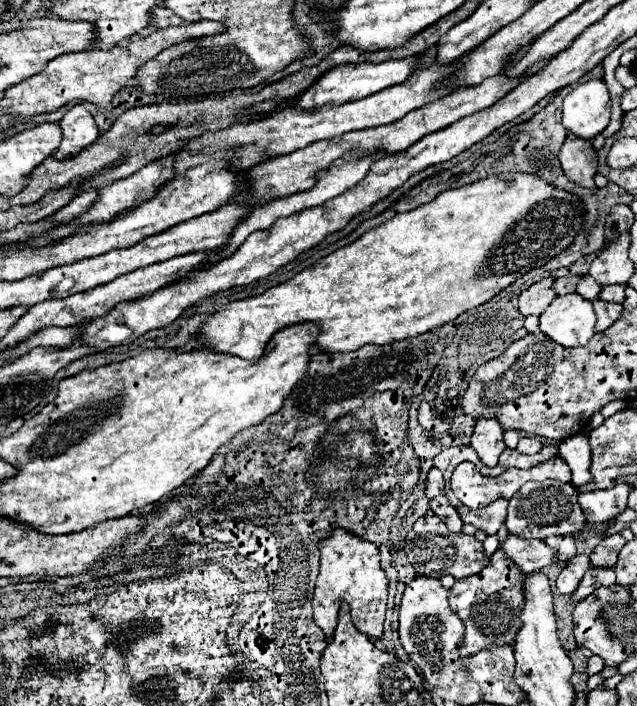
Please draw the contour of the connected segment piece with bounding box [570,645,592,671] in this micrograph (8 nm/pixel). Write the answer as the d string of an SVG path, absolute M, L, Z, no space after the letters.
M578 645L578 647L576 647L576 649L572 651L572 653L570 653L570 659L574 661L574 665L576 665L576 669L580 671L580 669L584 669L584 667L586 667L586 663L588 663L588 659L590 659L590 655L592 655L590 651L586 651L584 647L580 647L580 645Z

